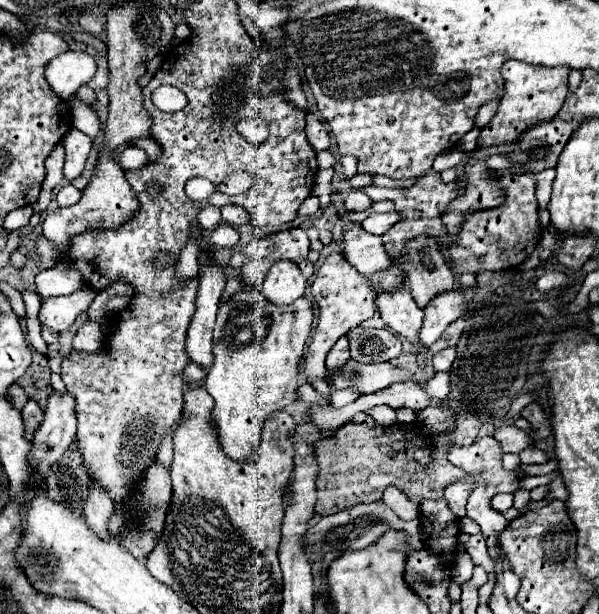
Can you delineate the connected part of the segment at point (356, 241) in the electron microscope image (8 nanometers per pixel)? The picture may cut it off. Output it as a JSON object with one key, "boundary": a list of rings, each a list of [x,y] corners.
{"boundary":[[[344,211],[340,217],[342,221],[348,223],[348,229],[346,229],[344,241],[342,241],[344,257],[366,279],[372,279],[376,273],[390,269],[390,259],[382,247],[382,239],[372,233],[366,233],[362,229],[362,225],[348,221],[346,215],[348,215],[348,211]]]}

